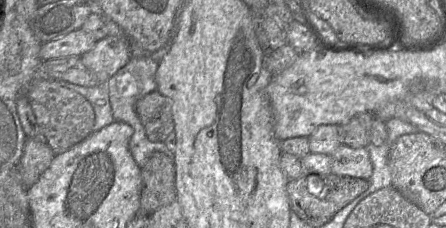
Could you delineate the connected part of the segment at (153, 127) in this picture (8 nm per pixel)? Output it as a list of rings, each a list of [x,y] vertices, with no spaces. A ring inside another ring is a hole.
[[[157,90],[138,100],[135,109],[151,142],[164,142],[174,131],[172,101]]]

